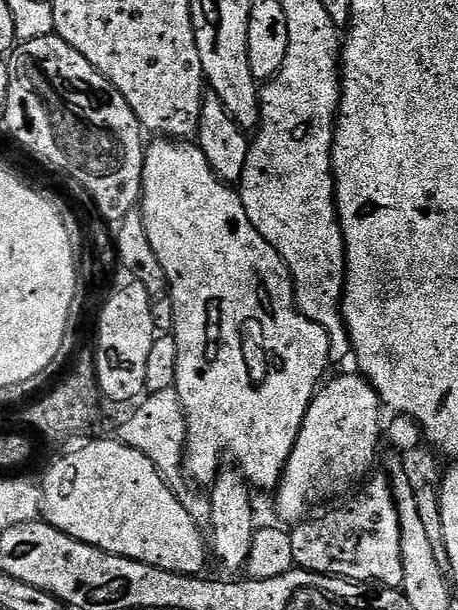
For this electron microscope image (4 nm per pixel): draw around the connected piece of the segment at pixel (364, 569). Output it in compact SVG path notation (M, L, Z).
M382 473L376 475L367 478L345 500L346 507L334 507L331 511L316 516L315 519L307 517L290 531L292 557L301 570L311 571L317 575L330 575L334 579L348 579L351 583L401 588L404 581L404 564L400 562L400 525L394 494L390 488L389 478Z

